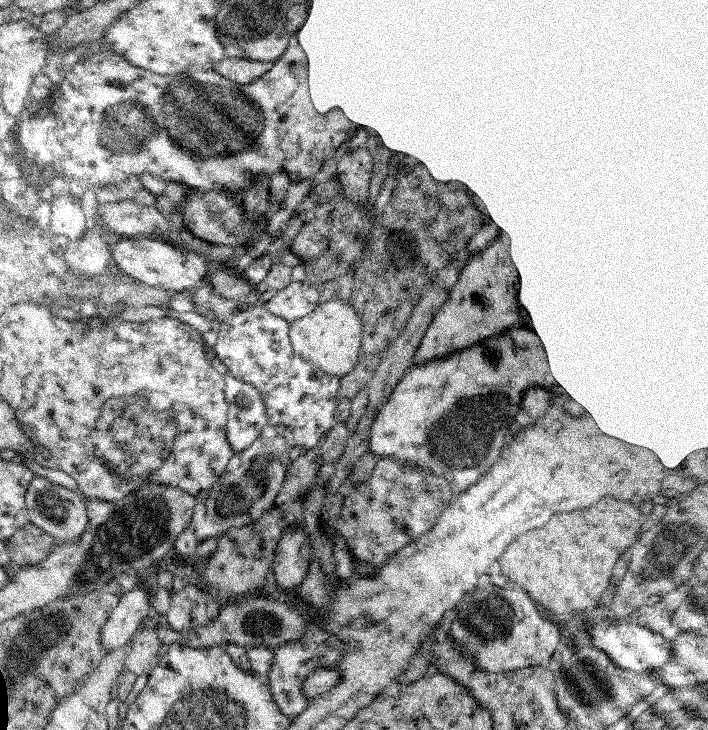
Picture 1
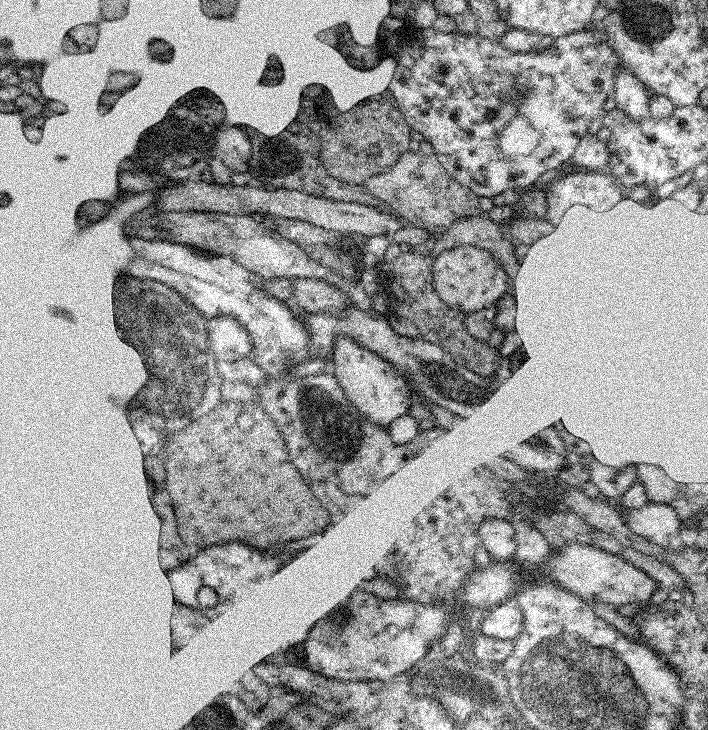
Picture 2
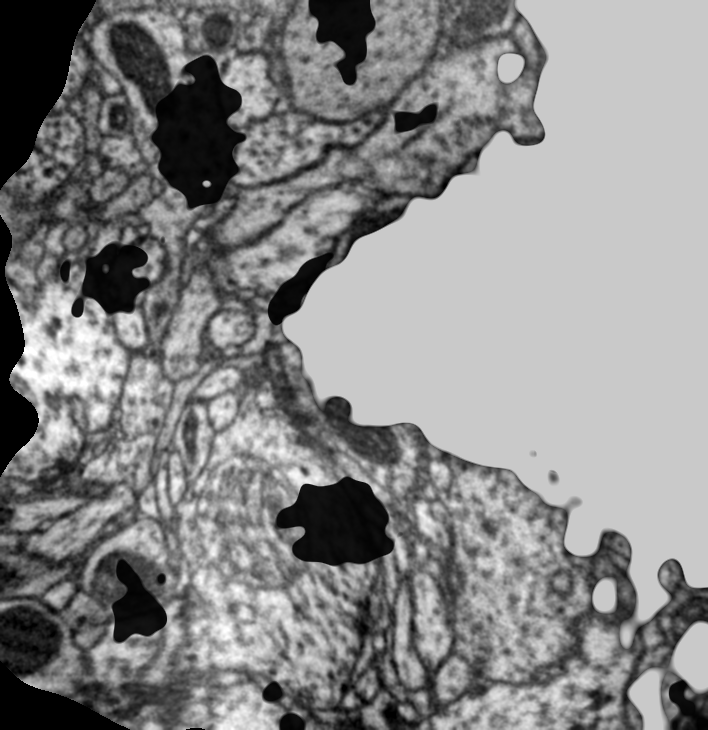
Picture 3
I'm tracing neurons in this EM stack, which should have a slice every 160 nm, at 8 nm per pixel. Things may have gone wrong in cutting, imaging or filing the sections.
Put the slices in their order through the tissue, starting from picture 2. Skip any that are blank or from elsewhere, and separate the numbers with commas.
2, 1, 3

